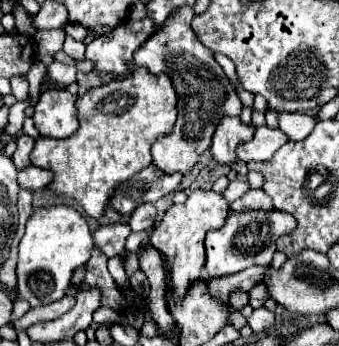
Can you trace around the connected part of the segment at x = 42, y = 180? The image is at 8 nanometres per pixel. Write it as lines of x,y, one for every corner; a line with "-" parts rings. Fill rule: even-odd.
28,165
18,171
18,183
22,189
28,189
28,191
38,191
38,189
46,187
52,181
50,177
52,177
52,173
38,169
34,165

